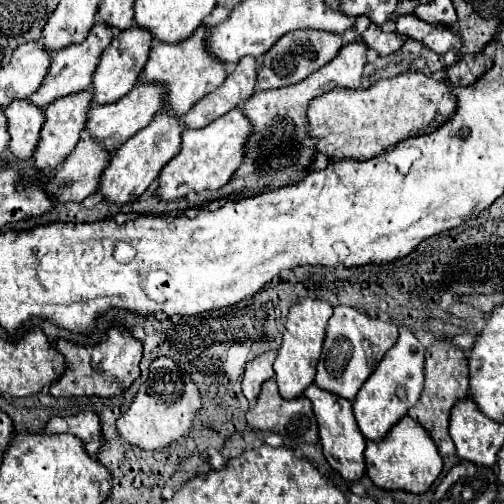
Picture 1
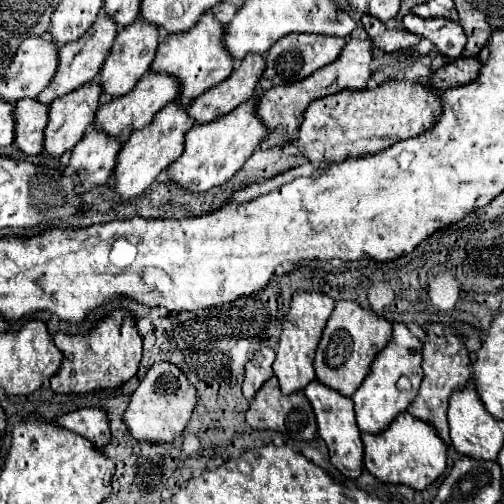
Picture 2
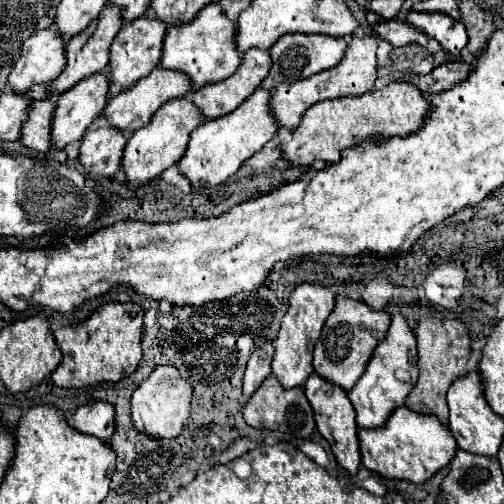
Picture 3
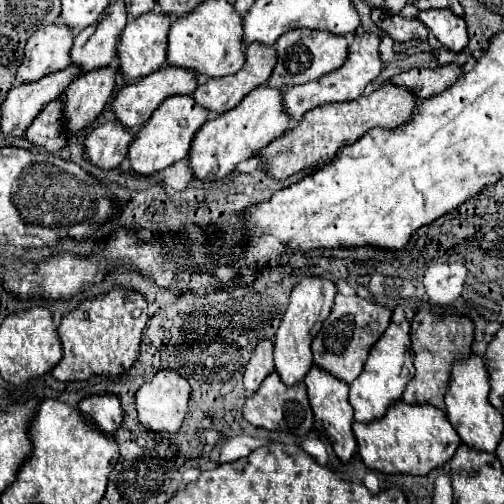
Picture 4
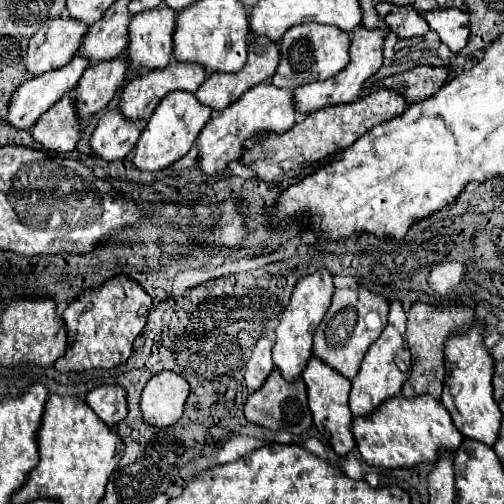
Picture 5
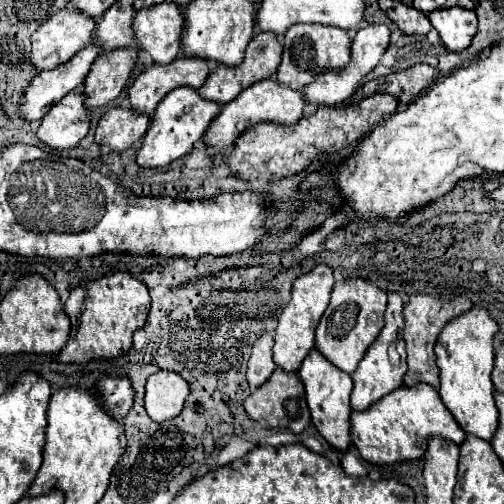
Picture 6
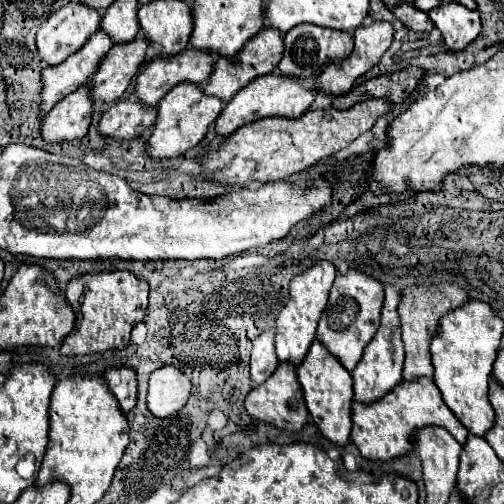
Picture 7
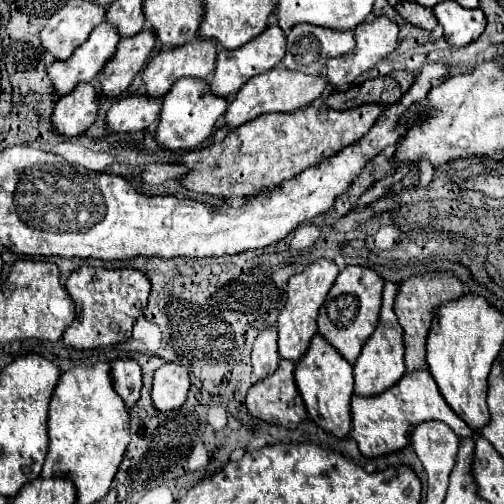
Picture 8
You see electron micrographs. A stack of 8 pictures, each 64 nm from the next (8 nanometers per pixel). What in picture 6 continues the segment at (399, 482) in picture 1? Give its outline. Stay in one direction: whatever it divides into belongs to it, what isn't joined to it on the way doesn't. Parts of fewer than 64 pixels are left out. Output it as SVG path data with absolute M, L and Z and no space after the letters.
M416 384L416 388L404 388L386 394L370 408L358 412L354 410L352 416L352 444L358 448L360 456L370 464L396 464L402 460L422 458L426 450L428 436L442 436L456 444L460 444L466 434L458 428L454 416L440 400L440 394L430 384Z

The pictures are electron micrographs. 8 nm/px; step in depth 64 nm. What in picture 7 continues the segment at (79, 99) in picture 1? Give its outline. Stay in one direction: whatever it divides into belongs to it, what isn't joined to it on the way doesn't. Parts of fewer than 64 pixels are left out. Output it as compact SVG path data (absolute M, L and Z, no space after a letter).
M136 36L136 40L128 44L114 44L108 56L102 60L98 72L92 76L92 98L102 102L116 102L142 66L148 46L150 44L144 40L144 36Z

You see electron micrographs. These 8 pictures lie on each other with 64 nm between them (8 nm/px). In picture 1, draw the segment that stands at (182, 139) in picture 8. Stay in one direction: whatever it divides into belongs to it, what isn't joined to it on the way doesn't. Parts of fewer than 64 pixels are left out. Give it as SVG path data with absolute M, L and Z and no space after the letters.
M158 112L152 122L124 142L112 156L110 166L104 170L100 180L100 192L110 202L134 202L142 192L160 176L160 170L180 152L180 134L184 130L182 120L176 120L170 112Z

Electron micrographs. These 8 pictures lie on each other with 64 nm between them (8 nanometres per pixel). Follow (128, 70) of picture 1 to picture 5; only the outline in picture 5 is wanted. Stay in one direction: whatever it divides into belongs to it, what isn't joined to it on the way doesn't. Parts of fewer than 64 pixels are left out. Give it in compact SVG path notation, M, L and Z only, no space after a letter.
M158 6L148 12L138 12L130 20L130 44L126 58L136 70L164 68L172 60L172 28L176 28L176 12L168 6Z

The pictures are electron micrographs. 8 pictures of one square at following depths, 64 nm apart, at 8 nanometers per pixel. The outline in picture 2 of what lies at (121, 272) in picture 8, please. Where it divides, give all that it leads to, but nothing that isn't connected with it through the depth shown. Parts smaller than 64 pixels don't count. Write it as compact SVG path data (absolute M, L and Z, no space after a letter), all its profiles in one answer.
M128 310L108 312L86 334L72 334L70 336L70 334L58 332L58 334L54 334L54 344L64 354L64 360L62 360L58 374L50 378L50 386L52 386L54 392L64 392L64 394L68 394L68 392L92 392L92 390L98 390L98 388L118 388L124 382L128 382L132 376L136 376L138 362L142 358L142 336L136 330L134 314L128 312Z

